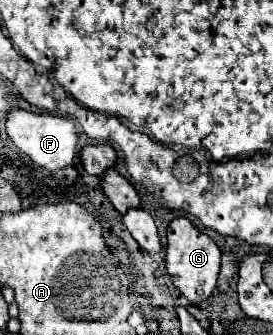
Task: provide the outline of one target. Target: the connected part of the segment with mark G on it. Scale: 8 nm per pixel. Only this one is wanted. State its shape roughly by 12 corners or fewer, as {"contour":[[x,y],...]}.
{"contour":[[187,217],[167,225],[167,273],[201,303],[219,275],[219,247]]}

